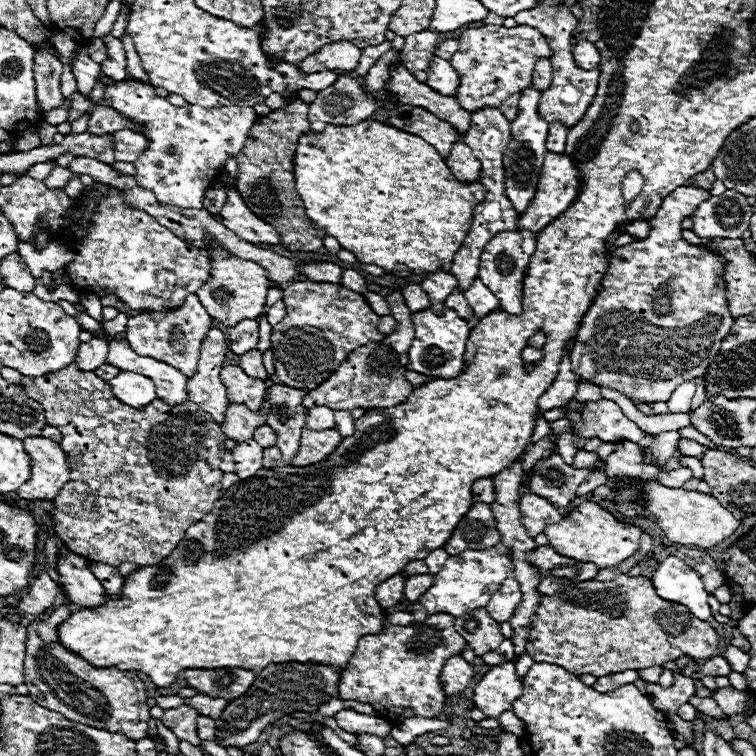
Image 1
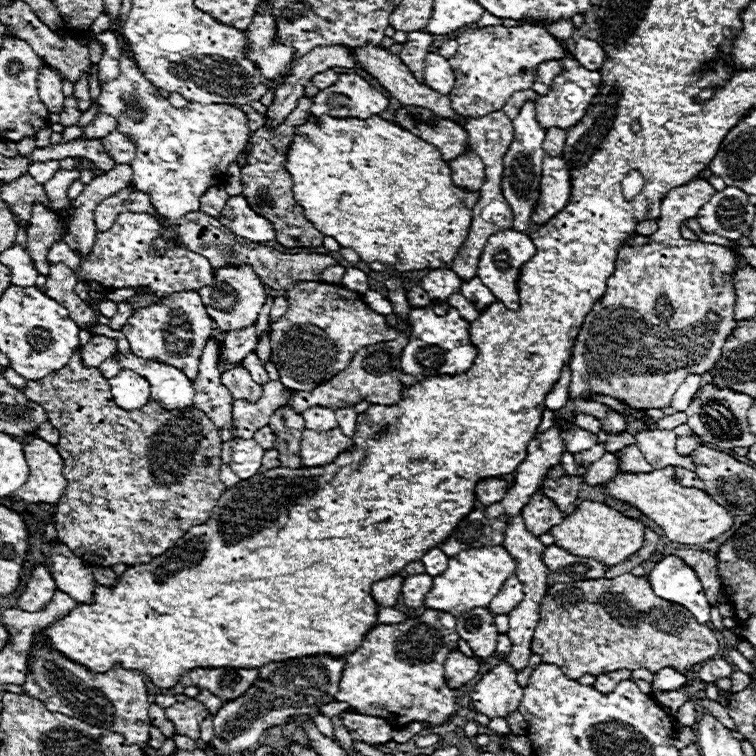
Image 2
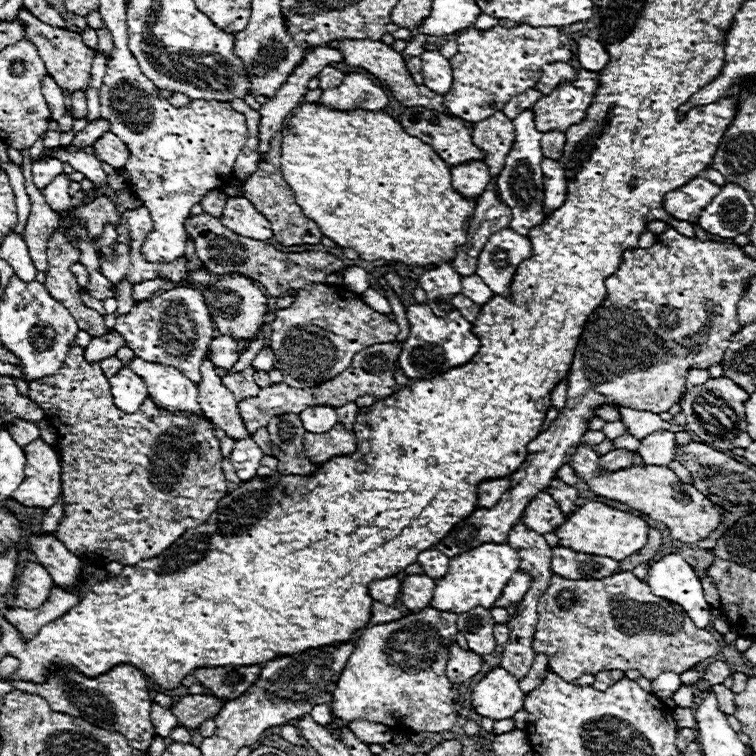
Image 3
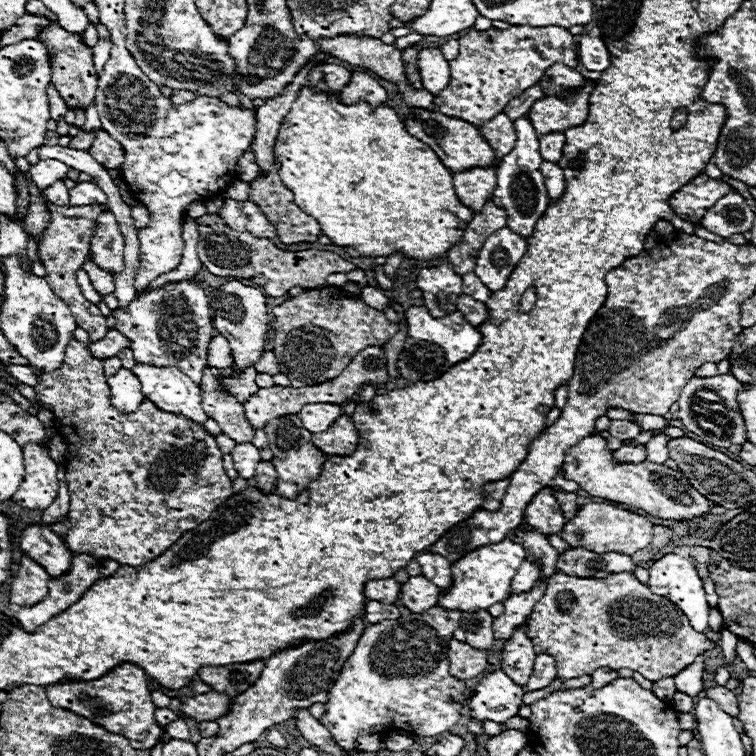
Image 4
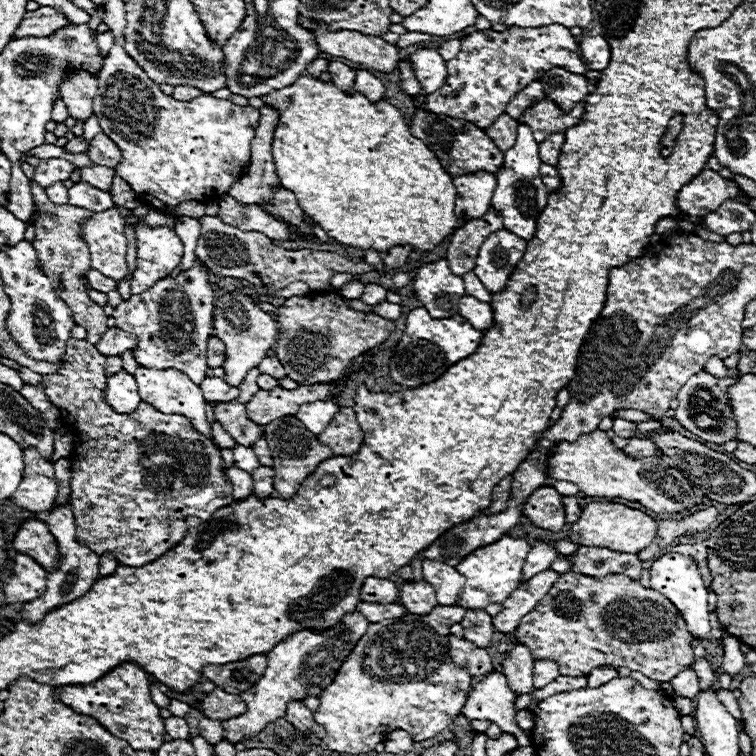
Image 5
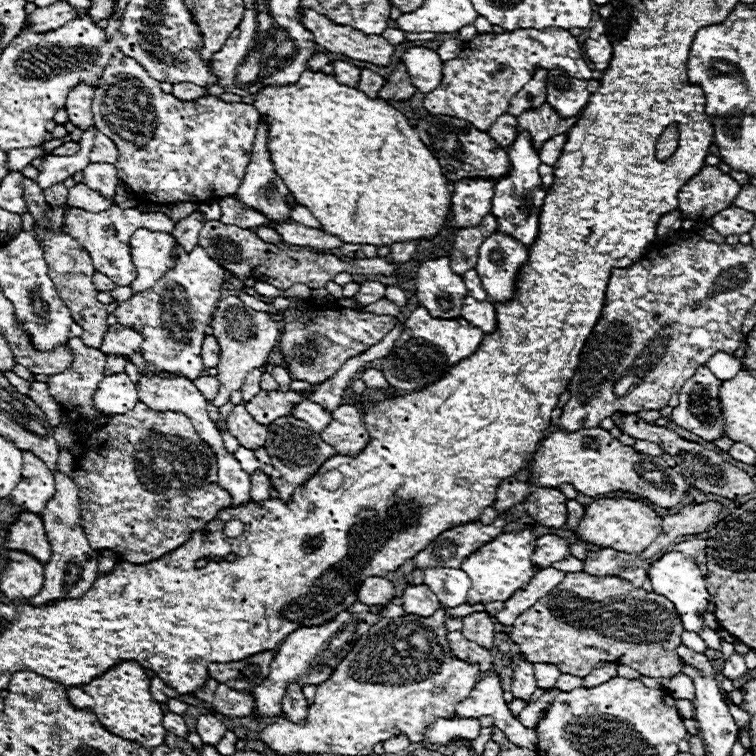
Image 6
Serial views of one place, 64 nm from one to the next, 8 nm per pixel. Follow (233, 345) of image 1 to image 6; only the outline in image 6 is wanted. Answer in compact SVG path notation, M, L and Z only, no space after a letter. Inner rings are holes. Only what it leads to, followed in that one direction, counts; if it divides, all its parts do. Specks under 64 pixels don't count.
M206 336L206 340L202 342L202 364L206 368L214 368L218 364L218 342L214 340L214 336Z

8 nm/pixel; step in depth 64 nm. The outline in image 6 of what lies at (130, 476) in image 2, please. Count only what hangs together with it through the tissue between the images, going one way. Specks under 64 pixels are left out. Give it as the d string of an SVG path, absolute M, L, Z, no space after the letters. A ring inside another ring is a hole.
M70 338L68 344L74 352L74 364L66 372L60 372L58 376L50 376L48 380L50 394L66 410L80 406L82 408L80 420L96 418L100 414L94 412L92 394L94 388L98 386L98 380L102 380L104 376L106 354L96 348L86 348L86 344L82 344L80 338ZM138 402L132 412L110 416L110 422L92 432L82 444L86 452L82 458L76 458L72 472L72 480L78 484L82 526L94 550L110 548L118 560L132 564L158 560L186 544L222 508L232 506L230 494L218 484L218 466L212 448L196 434L190 418L180 412L154 412L144 402Z

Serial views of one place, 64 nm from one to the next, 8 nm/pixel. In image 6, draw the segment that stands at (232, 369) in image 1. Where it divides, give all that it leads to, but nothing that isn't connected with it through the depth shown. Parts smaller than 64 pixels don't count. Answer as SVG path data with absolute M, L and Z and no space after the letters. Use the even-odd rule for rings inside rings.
M254 368L254 372L250 372L250 376L246 376L246 380L244 380L242 388L240 388L244 402L252 400L260 392L260 378L262 378L262 374L264 372L260 368Z

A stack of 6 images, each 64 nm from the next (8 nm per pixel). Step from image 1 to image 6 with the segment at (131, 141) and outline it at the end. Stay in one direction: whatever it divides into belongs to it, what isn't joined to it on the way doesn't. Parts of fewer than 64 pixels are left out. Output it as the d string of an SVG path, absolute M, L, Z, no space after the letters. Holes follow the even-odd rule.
M98 132L96 138L94 138L94 148L92 148L90 160L92 162L116 164L116 160L118 160L118 148L116 148L116 144L108 136L104 136L102 132Z

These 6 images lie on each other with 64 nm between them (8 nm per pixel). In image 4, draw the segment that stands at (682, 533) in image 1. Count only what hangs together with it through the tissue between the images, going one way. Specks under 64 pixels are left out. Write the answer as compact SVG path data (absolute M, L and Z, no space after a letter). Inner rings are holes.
M600 434L586 436L576 446L570 446L564 452L564 462L560 466L560 472L566 480L574 480L576 484L580 484L580 488L586 490L590 496L600 496L612 502L630 504L664 520L704 518L712 506L710 500L706 500L700 492L696 492L688 484L682 472L676 472L664 464L654 464L648 460L642 460L638 464L616 462L612 450L608 450L606 446L606 438L602 438Z

